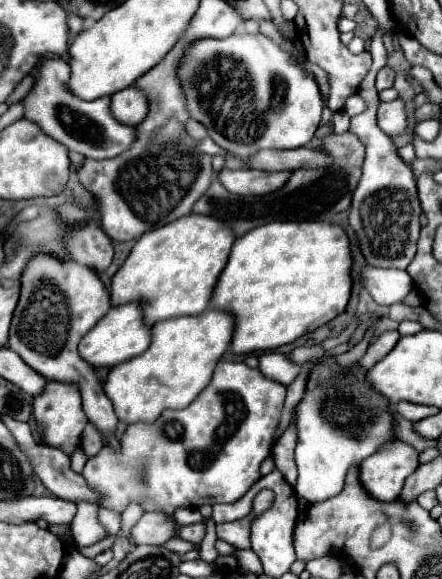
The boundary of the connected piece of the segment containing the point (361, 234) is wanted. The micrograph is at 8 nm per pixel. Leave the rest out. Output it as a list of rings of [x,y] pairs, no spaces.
[[[376,33],[370,43],[372,53],[371,69],[362,81],[358,94],[368,101],[368,109],[354,119],[350,119],[350,133],[354,133],[366,147],[366,159],[362,165],[362,179],[352,197],[350,207],[350,227],[358,235],[360,251],[366,263],[374,267],[402,267],[406,269],[416,253],[416,241],[420,233],[420,201],[416,193],[416,183],[412,169],[396,155],[396,145],[386,137],[376,125],[378,109],[378,91],[375,79],[378,71],[386,65],[386,49],[382,35]]]

